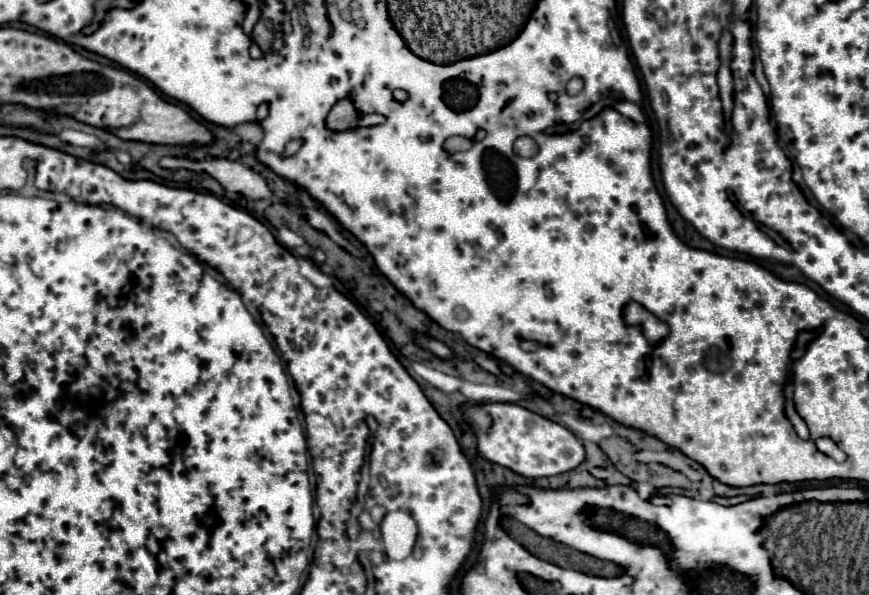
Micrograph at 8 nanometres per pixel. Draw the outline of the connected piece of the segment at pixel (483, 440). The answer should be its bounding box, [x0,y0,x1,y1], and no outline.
[477,402,584,480]

